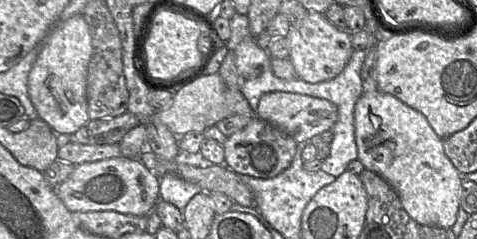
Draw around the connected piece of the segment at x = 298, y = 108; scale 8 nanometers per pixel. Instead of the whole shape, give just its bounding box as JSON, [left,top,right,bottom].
[257,91,338,143]

